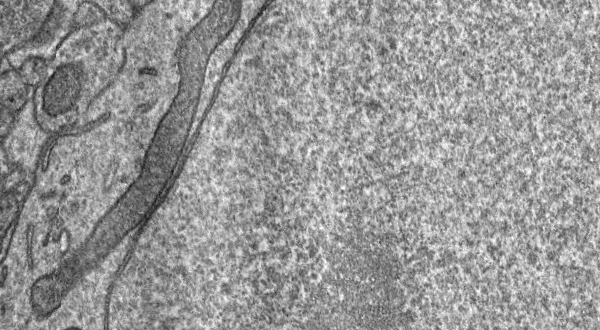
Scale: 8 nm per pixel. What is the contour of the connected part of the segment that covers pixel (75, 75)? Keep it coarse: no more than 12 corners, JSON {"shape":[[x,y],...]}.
{"shape":[[122,25],[74,28],[32,90],[35,118],[73,125],[124,63]]}

